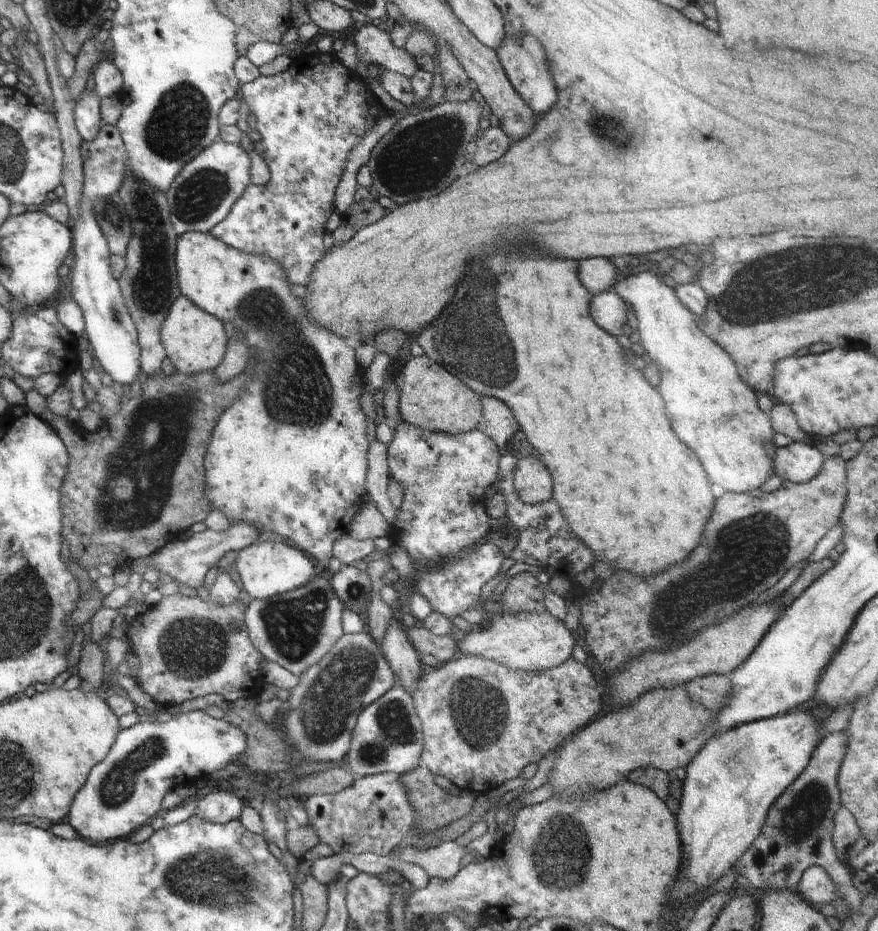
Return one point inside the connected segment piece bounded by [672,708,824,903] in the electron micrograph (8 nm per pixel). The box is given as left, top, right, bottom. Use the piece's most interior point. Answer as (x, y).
(729, 787)

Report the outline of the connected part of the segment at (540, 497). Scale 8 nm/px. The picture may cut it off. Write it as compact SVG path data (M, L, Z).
M523 457L514 471L513 491L526 504L546 502L553 498L553 480L542 460Z

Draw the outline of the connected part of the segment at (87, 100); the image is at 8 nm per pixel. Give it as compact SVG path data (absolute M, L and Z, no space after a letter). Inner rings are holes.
M95 92L77 100L73 113L77 131L84 141L93 141L104 123L100 106L101 98Z

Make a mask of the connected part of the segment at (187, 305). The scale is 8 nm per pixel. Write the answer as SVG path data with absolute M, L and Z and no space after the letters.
M180 295L169 308L159 334L167 357L179 373L201 375L215 370L222 362L227 349L223 322L213 314L198 308L189 298Z

